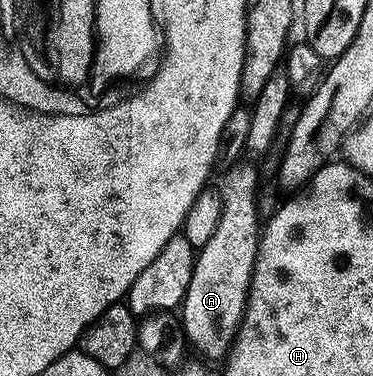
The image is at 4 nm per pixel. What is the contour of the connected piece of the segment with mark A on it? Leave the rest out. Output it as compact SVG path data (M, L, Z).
M236 162L221 179L219 190L223 201L223 213L211 241L197 251L195 269L191 273L191 285L187 285L185 299L179 308L179 331L184 342L201 359L221 359L228 356L237 331L245 316L249 300L249 286L261 244L263 220L257 212L257 173Z

